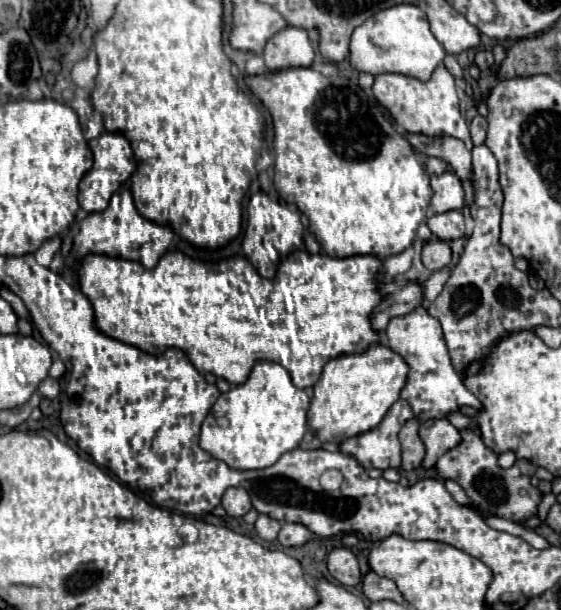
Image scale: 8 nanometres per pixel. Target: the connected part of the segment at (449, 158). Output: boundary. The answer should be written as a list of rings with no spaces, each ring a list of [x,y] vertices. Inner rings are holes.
[[[405,132],[405,138],[409,144],[427,154],[427,156],[437,156],[445,162],[449,162],[455,170],[455,174],[463,180],[465,188],[465,200],[467,204],[473,204],[473,184],[471,184],[471,152],[465,148],[465,144],[457,138],[447,138],[447,136],[425,136],[425,134],[411,134]]]

